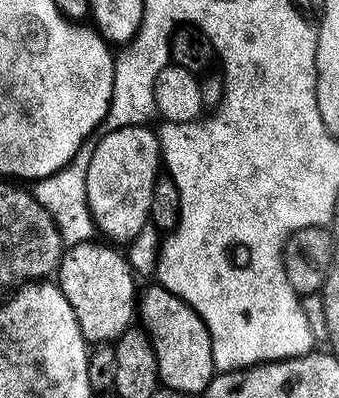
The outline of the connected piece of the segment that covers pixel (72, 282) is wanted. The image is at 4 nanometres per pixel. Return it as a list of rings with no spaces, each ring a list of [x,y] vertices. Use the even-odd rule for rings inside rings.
[[[92,239],[64,248],[57,270],[57,284],[65,299],[69,299],[73,315],[77,315],[84,339],[88,343],[114,343],[136,320],[137,277],[122,252],[110,249],[115,248],[110,244],[98,245],[97,242]]]

